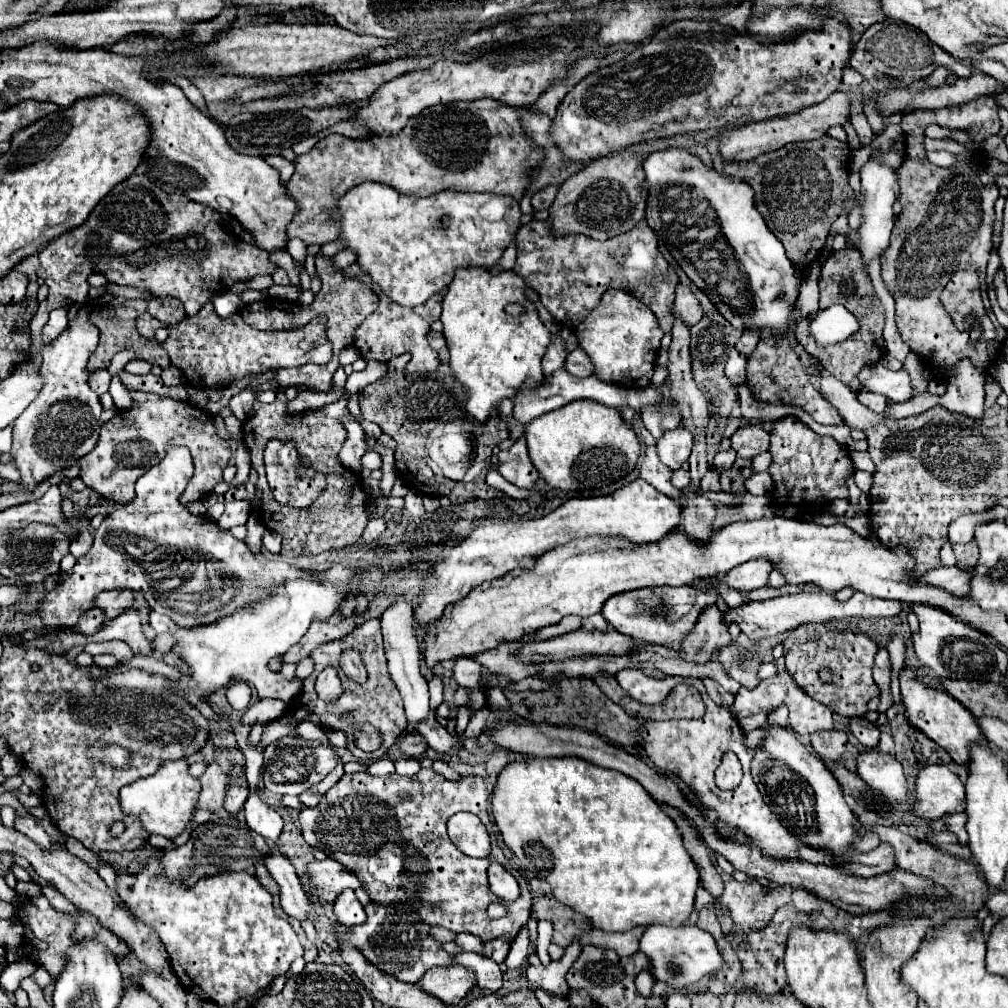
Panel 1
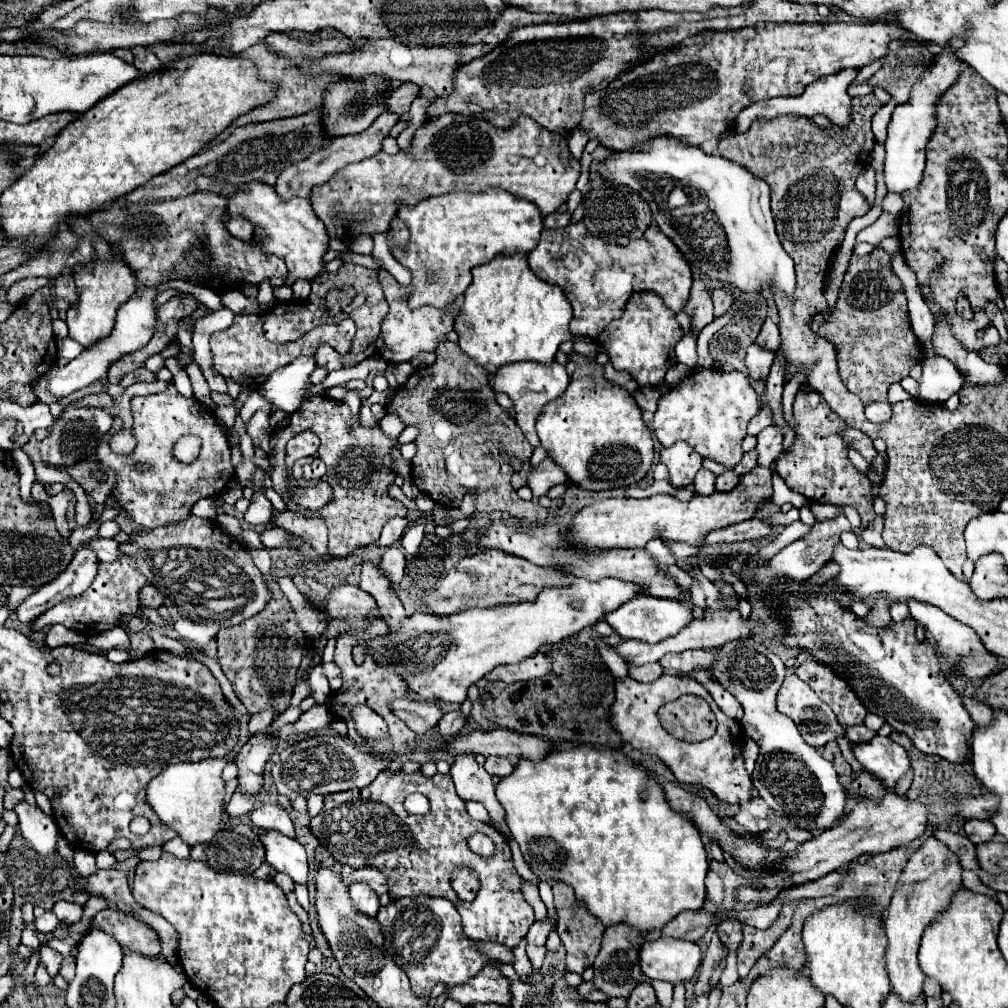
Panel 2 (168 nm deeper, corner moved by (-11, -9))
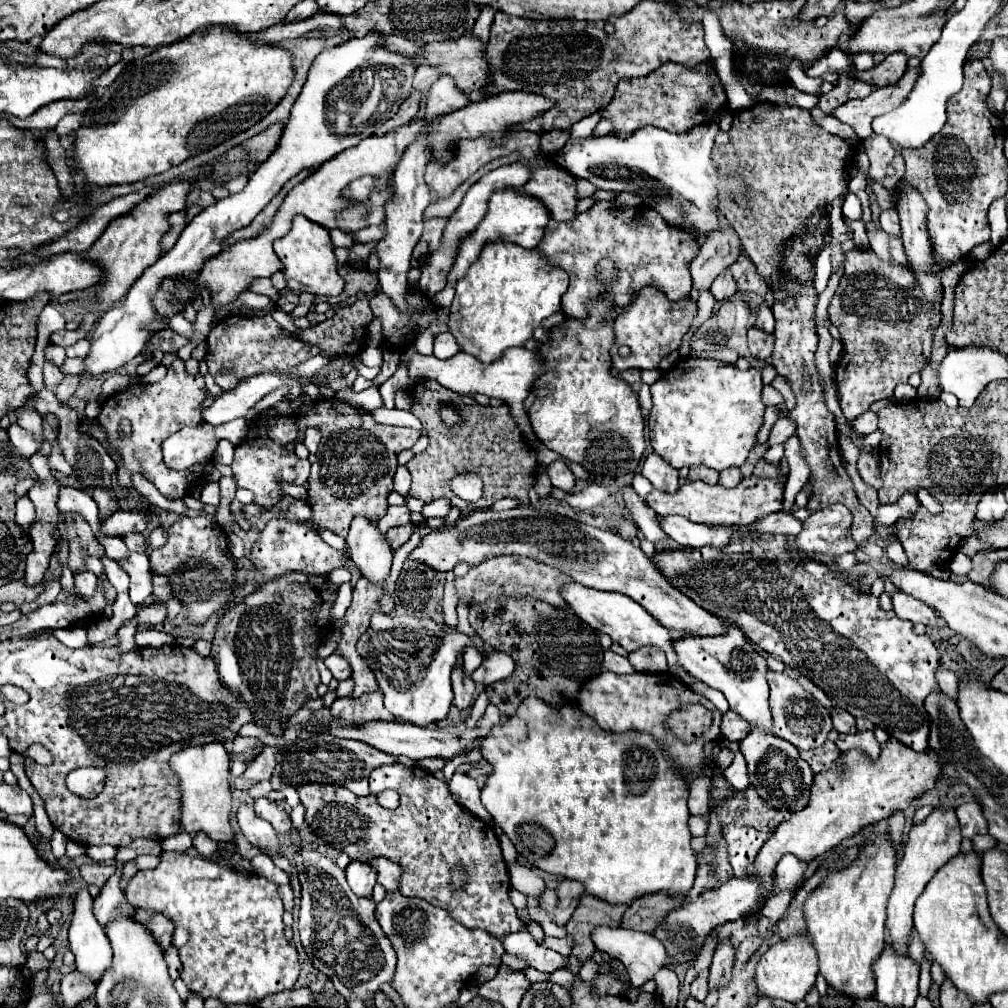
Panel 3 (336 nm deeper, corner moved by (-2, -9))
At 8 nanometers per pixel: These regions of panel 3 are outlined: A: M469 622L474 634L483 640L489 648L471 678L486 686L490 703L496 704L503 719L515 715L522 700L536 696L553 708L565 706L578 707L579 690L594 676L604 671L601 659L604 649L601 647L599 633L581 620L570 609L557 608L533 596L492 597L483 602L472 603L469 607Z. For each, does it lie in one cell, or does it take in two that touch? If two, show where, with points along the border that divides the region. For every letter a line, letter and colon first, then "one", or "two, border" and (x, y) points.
A: two, border (489, 649), (505, 652), (513, 661), (514, 669), (509, 675), (490, 683), (486, 687)

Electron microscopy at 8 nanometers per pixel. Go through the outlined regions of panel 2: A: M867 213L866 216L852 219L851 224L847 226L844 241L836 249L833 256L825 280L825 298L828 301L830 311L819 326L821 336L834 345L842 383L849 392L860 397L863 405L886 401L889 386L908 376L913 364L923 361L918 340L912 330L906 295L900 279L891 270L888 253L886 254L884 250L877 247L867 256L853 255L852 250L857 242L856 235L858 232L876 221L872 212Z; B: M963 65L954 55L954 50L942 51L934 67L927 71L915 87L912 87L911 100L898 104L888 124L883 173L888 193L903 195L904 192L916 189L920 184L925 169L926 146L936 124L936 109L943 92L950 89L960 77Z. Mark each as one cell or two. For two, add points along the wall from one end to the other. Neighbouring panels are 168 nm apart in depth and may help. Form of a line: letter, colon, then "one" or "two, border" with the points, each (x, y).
A: two, border (852, 254), (842, 276), (837, 297), (830, 310)
B: one

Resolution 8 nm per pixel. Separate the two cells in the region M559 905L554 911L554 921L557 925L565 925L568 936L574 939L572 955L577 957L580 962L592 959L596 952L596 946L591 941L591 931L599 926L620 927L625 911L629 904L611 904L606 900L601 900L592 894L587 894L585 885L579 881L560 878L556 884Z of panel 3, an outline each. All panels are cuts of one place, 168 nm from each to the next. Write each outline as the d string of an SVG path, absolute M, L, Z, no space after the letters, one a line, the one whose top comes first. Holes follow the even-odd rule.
M560 878L555 887L559 905L554 911L554 921L557 925L566 925L579 905L580 898L586 894L585 885L579 881Z
M584 894L565 925L568 936L574 939L572 955L580 962L592 959L596 946L591 941L591 931L599 926L620 927L629 904L611 904L592 894Z

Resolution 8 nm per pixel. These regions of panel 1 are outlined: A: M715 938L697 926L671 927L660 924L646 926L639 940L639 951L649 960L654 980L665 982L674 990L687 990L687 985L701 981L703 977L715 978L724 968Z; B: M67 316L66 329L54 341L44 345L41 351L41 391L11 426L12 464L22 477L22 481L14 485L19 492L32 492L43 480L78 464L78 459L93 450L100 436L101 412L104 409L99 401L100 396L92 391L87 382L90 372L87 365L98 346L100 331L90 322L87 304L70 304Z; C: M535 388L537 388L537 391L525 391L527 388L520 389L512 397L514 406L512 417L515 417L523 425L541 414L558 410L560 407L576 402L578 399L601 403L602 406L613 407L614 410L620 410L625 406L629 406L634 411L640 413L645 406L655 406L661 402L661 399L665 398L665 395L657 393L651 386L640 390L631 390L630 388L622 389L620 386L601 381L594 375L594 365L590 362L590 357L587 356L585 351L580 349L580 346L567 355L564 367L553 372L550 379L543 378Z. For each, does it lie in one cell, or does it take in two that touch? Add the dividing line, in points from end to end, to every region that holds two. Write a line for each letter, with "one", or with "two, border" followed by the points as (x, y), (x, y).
A: one
B: one
C: two, border (563, 367), (577, 377), (591, 376), (593, 373)

